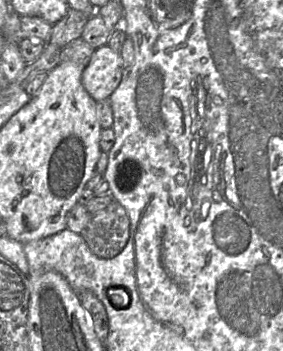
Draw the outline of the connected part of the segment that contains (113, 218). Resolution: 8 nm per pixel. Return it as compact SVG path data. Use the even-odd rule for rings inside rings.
M113 201L106 209L90 217L80 233L91 252L102 259L118 256L130 235L130 220L125 208Z

